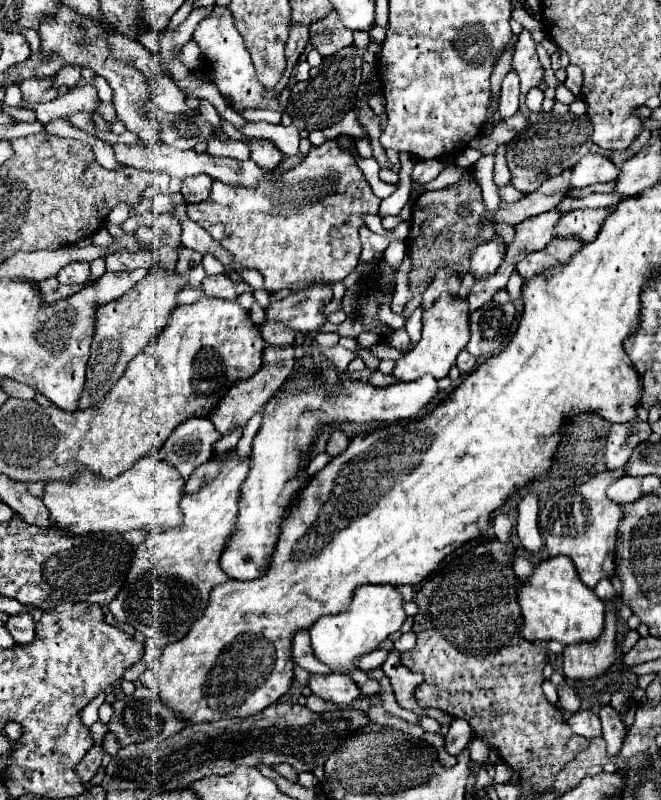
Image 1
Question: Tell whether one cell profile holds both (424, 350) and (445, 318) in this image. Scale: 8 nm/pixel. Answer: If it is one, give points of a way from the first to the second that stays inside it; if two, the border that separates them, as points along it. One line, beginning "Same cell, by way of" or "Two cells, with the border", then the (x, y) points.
Same cell, by way of (445, 335)

